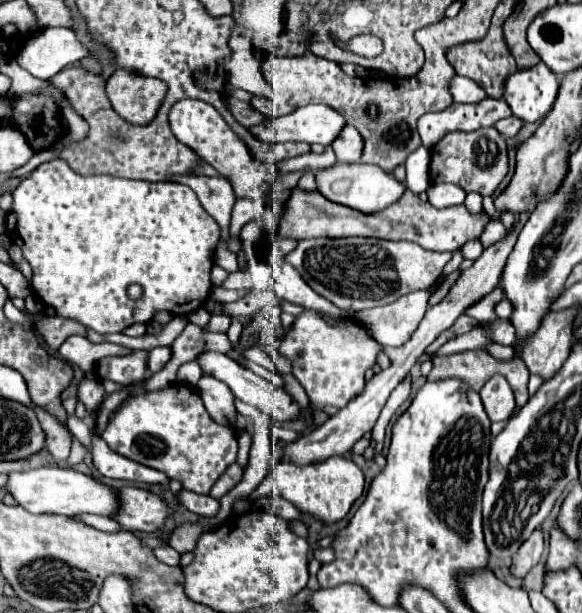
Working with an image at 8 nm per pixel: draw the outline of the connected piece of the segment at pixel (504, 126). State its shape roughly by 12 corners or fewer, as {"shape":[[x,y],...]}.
{"shape":[[517,117],[497,121],[495,129],[505,137],[515,137],[523,125]]}

